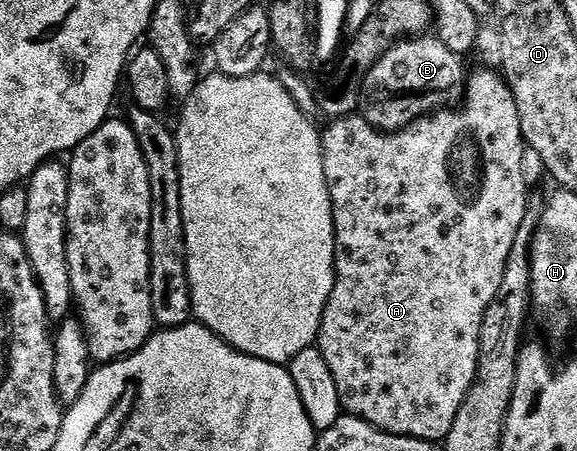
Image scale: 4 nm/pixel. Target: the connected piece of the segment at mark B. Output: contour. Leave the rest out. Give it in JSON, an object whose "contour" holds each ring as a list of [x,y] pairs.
{"contour":[[[434,35],[408,37],[398,41],[365,75],[359,104],[361,116],[374,129],[395,133],[414,121],[430,117],[432,113],[462,102],[467,95],[468,70],[463,70],[464,58],[449,51]]]}

